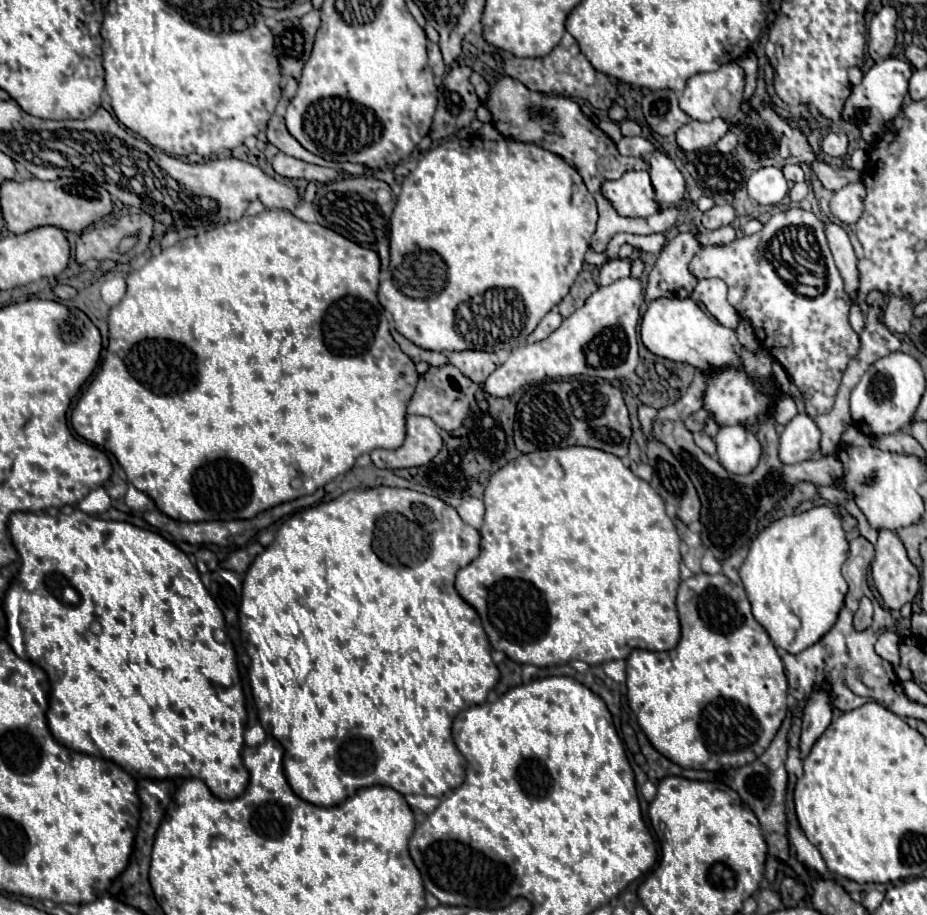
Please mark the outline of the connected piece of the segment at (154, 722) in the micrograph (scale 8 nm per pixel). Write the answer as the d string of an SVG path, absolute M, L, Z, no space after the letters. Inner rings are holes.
M74 509L70 513L30 513L30 511L16 511L10 515L10 537L14 547L18 549L22 557L20 572L14 577L3 601L3 608L8 624L7 642L13 651L21 658L36 663L46 671L50 679L49 700L50 706L47 712L47 722L54 739L62 745L66 745L72 751L96 755L102 759L110 759L122 769L126 769L136 779L170 779L179 777L183 779L202 779L210 791L220 799L234 799L244 793L248 785L248 769L242 763L242 747L244 747L244 729L246 729L246 707L244 707L244 693L242 683L238 675L236 653L232 643L218 643L212 633L214 625L224 625L224 615L218 609L216 601L210 597L208 589L204 587L198 569L192 565L192 561L182 553L174 543L166 541L162 535L140 529L132 523L124 521L104 521L98 517L90 517L82 513L80 509ZM94 621L98 621L102 630L94 630ZM64 721L68 721L78 735L64 735Z

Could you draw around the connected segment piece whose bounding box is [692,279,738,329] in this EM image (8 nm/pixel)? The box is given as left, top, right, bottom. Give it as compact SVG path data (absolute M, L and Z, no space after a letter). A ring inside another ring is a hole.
M700 279L692 293L694 301L700 301L706 305L706 309L724 325L730 329L736 329L738 315L736 309L726 301L726 283L722 279Z

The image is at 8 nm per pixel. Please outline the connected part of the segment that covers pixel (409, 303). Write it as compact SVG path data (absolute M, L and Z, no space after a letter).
M470 137L460 143L444 143L438 145L422 155L416 169L410 171L406 181L402 183L402 193L398 195L396 207L390 219L390 273L394 281L398 281L398 291L378 291L378 299L384 309L388 309L394 317L396 331L410 339L414 345L430 349L430 351L498 351L498 349L514 349L520 339L524 341L540 323L540 319L568 295L574 279L582 271L584 253L590 247L590 239L596 229L598 211L596 201L588 193L582 181L582 195L580 189L580 173L570 167L560 155L550 153L534 143L520 143L512 139L500 141L484 141L480 137Z

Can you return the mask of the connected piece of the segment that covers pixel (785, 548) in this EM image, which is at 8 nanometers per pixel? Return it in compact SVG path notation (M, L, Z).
M816 505L808 513L782 517L766 527L750 545L748 557L740 567L740 579L752 603L756 621L768 631L772 643L792 655L814 645L836 623L838 611L844 605L848 585L842 577L842 563L848 557L848 541L840 525L840 513L826 505Z

